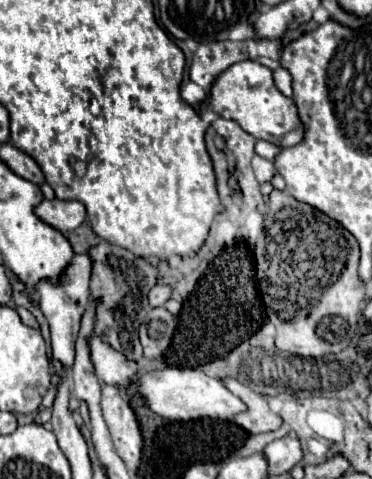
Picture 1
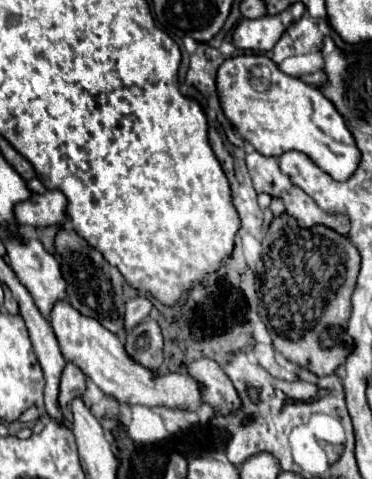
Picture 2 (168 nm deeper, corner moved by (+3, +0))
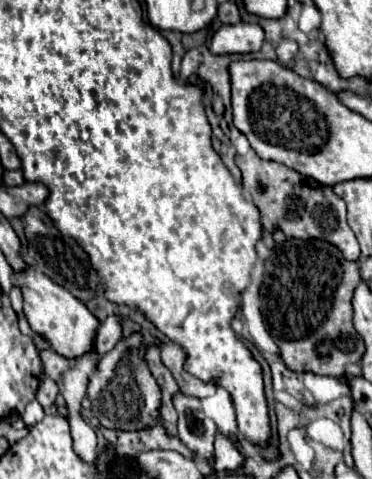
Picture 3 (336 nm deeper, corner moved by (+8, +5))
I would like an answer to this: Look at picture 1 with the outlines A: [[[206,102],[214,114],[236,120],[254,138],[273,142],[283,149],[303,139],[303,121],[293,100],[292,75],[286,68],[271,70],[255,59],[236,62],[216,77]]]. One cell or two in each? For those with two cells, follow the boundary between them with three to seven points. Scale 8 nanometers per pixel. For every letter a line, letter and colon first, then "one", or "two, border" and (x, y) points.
A: two, border (273, 70), (272, 78), (275, 86), (288, 97), (292, 97)

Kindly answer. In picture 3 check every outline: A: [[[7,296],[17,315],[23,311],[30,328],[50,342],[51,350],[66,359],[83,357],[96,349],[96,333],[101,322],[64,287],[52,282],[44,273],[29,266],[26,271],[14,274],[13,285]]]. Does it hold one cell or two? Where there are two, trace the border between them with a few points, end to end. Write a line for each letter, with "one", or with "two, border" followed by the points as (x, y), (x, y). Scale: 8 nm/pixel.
A: two, border (13, 284), (19, 288), (23, 297), (23, 310)

